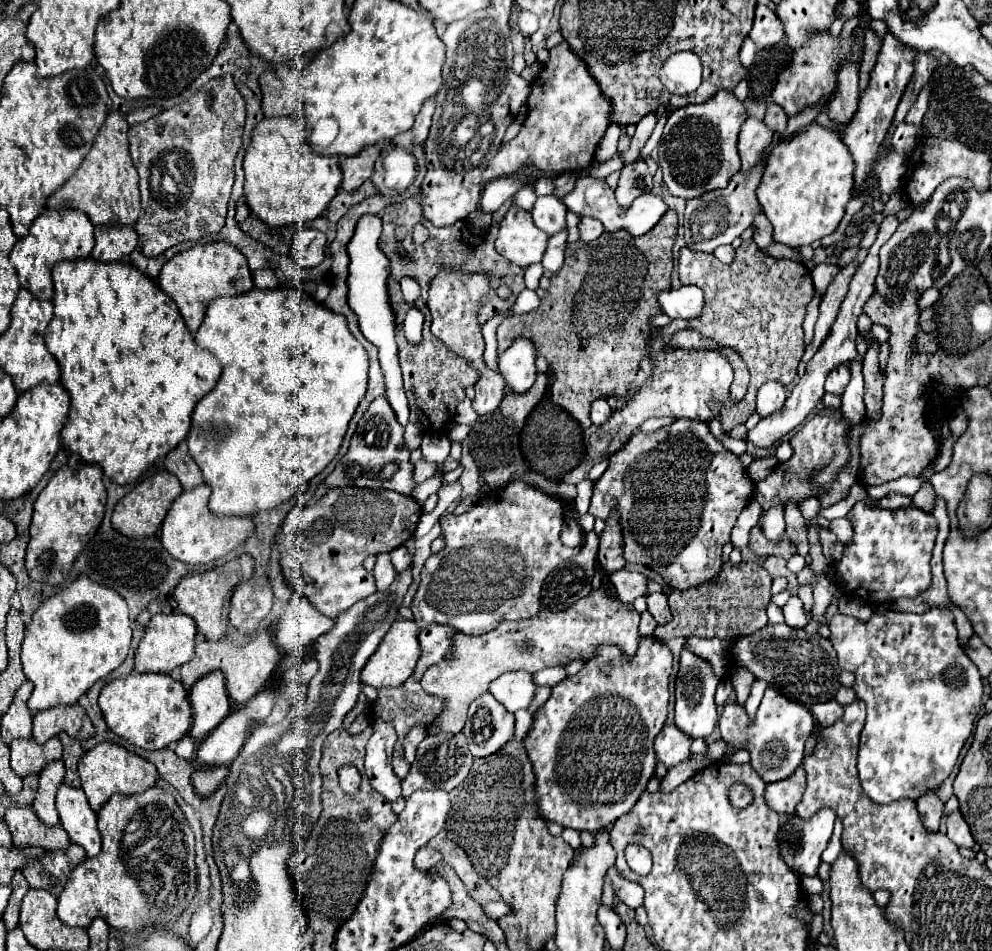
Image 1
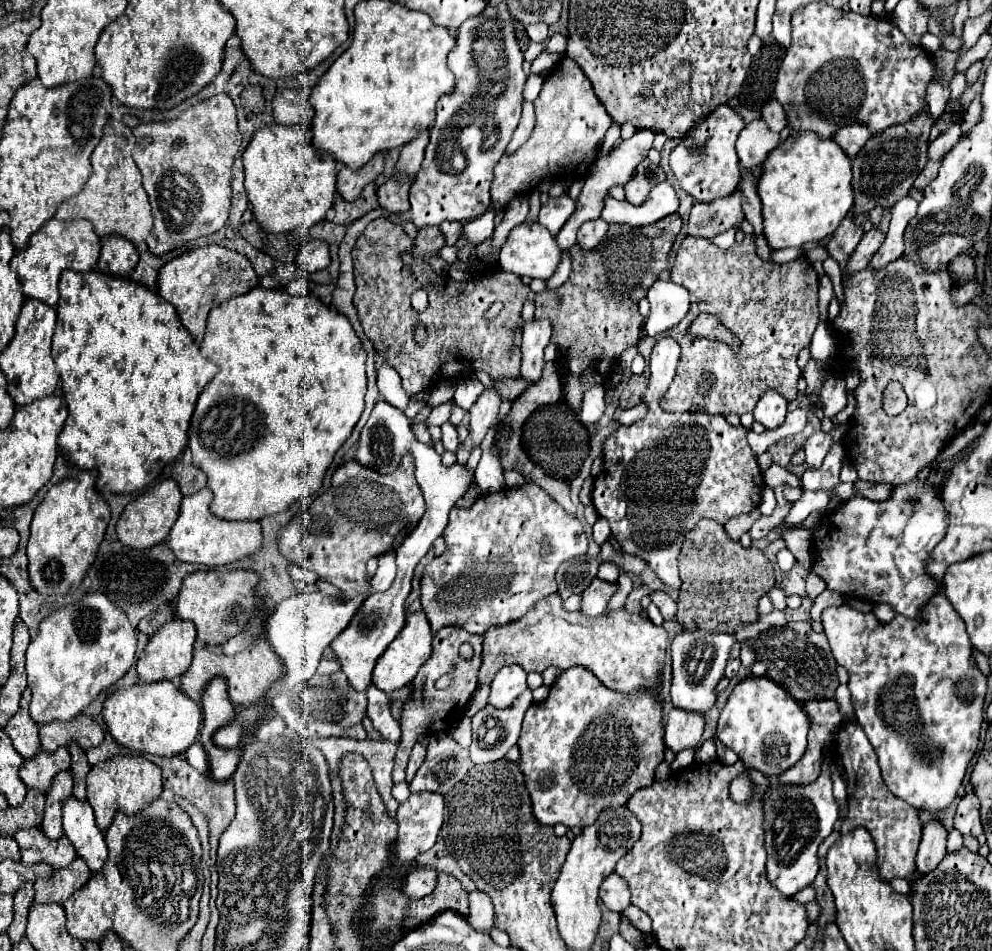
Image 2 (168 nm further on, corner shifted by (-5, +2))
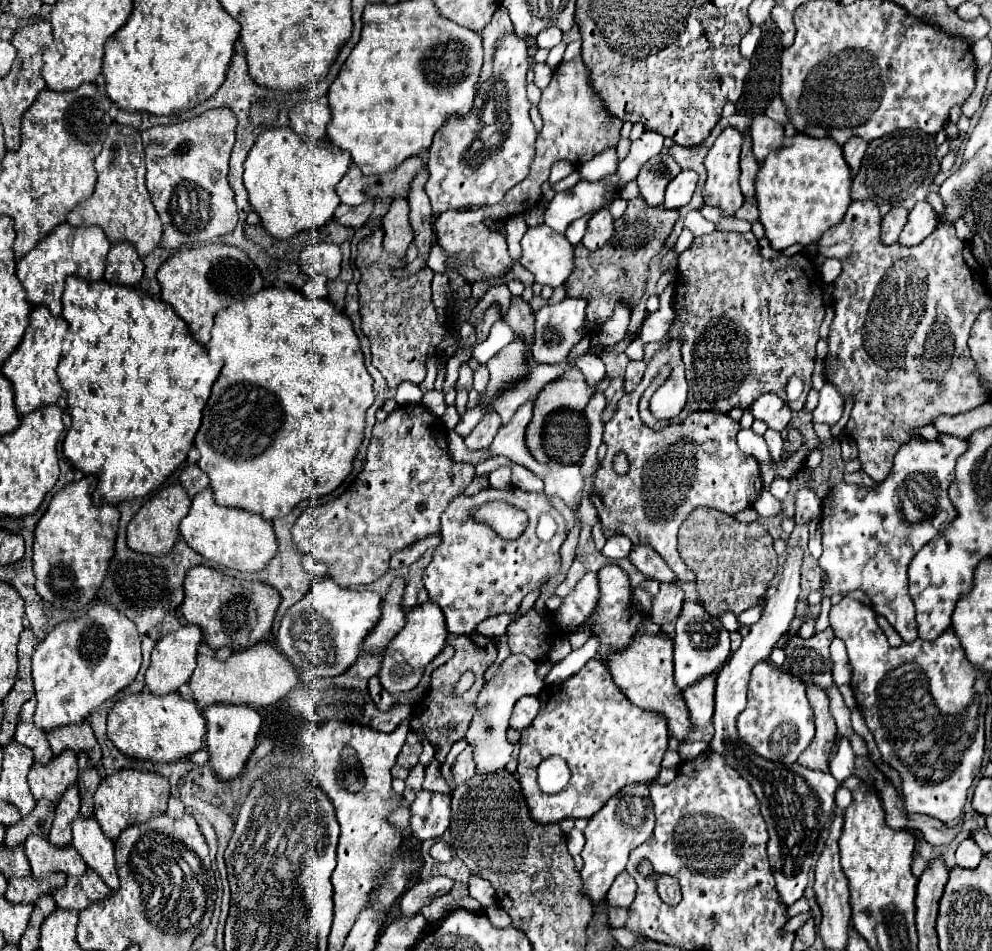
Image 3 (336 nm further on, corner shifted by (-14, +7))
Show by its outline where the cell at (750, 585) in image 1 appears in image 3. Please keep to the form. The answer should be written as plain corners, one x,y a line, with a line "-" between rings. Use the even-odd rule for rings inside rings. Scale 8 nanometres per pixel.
696,508
682,522
678,532
678,552
686,566
696,572
700,602
712,616
720,616
722,612
740,614
756,606
778,566
772,536
760,522
742,524
734,516
714,508

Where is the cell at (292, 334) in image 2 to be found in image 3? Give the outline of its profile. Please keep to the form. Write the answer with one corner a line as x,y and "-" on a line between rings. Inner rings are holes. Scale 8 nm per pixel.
264,288
252,296
246,296
238,302
230,304
226,310
220,310
216,314
208,348
222,350
224,366
222,366
218,380
212,386
212,396
204,408
202,426
196,434
194,444
200,452
198,466
210,478
210,488
214,492
214,500
220,506
244,508
244,510
250,510
254,514
260,514
264,520
274,520
274,518
286,516
300,500
322,498
322,496
334,492
346,480
346,476
352,472
354,458
356,458
358,448
364,440
366,410
374,402
372,376
368,374
368,370
364,366
364,354
360,350
360,340
352,328
350,318
342,312
336,312
328,300
306,298
302,292
298,292
294,288

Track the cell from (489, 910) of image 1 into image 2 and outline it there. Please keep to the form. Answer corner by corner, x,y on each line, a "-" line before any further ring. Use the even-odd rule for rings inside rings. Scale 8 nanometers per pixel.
473,891
469,893
469,915
467,921
475,931
487,933
495,925
495,913
493,913
493,901
483,893
483,891

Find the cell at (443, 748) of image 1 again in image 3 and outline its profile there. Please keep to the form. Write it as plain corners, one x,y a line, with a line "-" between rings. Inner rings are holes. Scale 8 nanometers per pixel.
436,760
426,768
424,790
430,790
430,792
442,792
442,794
450,792
450,786
444,782
444,778
442,778
442,774
440,774
440,766
438,766

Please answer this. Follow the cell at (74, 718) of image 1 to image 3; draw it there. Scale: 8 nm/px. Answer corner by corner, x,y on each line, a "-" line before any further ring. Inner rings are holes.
88,722
56,728
56,730
48,732
48,742
52,746
54,756
58,756
62,750
86,752
90,756
92,766
96,766
100,762
100,758
102,758
100,746
98,746
98,742
94,738
94,732
92,732

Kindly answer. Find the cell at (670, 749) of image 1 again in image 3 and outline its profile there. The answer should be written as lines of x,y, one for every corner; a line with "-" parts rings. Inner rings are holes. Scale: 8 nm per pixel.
716,672
700,678
694,686
684,690
684,700
690,710
690,720
696,730
702,730
714,714
714,688
716,688

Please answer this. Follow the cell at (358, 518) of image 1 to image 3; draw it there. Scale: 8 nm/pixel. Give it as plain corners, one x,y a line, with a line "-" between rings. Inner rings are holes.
420,402
398,406
392,414
388,414
386,420
374,424
364,470
350,484
350,488
340,498
324,506
308,508
300,514
300,518
292,526
294,544
302,552
322,560
328,566
332,578
342,588
372,584
390,570
388,562
394,552
400,552
412,546
414,542
440,532
442,512
456,494
464,492
472,478
474,478
472,464
452,460
448,452
448,434
442,418
434,416

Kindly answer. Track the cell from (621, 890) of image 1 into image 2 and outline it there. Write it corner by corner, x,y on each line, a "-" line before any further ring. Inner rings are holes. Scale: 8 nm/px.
611,873
603,885
601,885
601,901
607,905
607,909
611,911
625,911
631,905
631,891
629,885
625,883
625,879
621,879
617,873

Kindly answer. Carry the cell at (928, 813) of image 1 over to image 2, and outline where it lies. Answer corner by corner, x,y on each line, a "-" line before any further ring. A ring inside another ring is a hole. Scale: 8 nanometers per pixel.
933,819
923,825
923,837
917,853
917,871
919,873
929,873
939,865
939,861
945,857
945,839
947,839
947,829
941,821

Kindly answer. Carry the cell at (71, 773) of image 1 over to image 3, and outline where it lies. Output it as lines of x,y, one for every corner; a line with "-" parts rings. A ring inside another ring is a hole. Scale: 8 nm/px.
82,752
78,754
78,790
80,790
80,798
82,798
82,806
80,806
80,816
88,818
92,816
92,796
100,784
100,774
96,772
96,768
90,764
90,758

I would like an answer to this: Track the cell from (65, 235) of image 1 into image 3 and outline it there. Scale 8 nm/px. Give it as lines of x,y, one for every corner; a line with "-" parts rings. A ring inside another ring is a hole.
70,224
56,226
32,252
28,252
16,264
16,276
26,290
26,300
36,306
46,306
54,316
60,316
62,312
60,298
64,292
66,278
80,276
86,280
102,280
108,250
110,242
98,226
88,228
84,226
74,228

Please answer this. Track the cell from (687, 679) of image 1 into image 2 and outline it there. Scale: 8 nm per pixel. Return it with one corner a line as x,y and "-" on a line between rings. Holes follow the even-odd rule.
681,631
671,643
673,657
673,683
671,697
677,709
707,715
717,703
717,683
725,677
725,667
729,661
731,647
735,645
735,635
709,633
709,631

